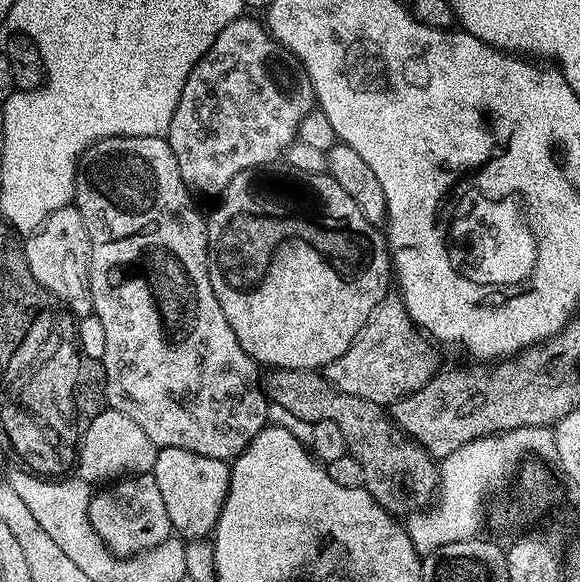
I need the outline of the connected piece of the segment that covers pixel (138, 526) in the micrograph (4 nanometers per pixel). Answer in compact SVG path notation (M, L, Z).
M151 473L121 479L93 492L89 517L94 531L117 555L146 551L147 548L158 545L174 533L170 515L166 515L162 491L158 491L158 483Z

